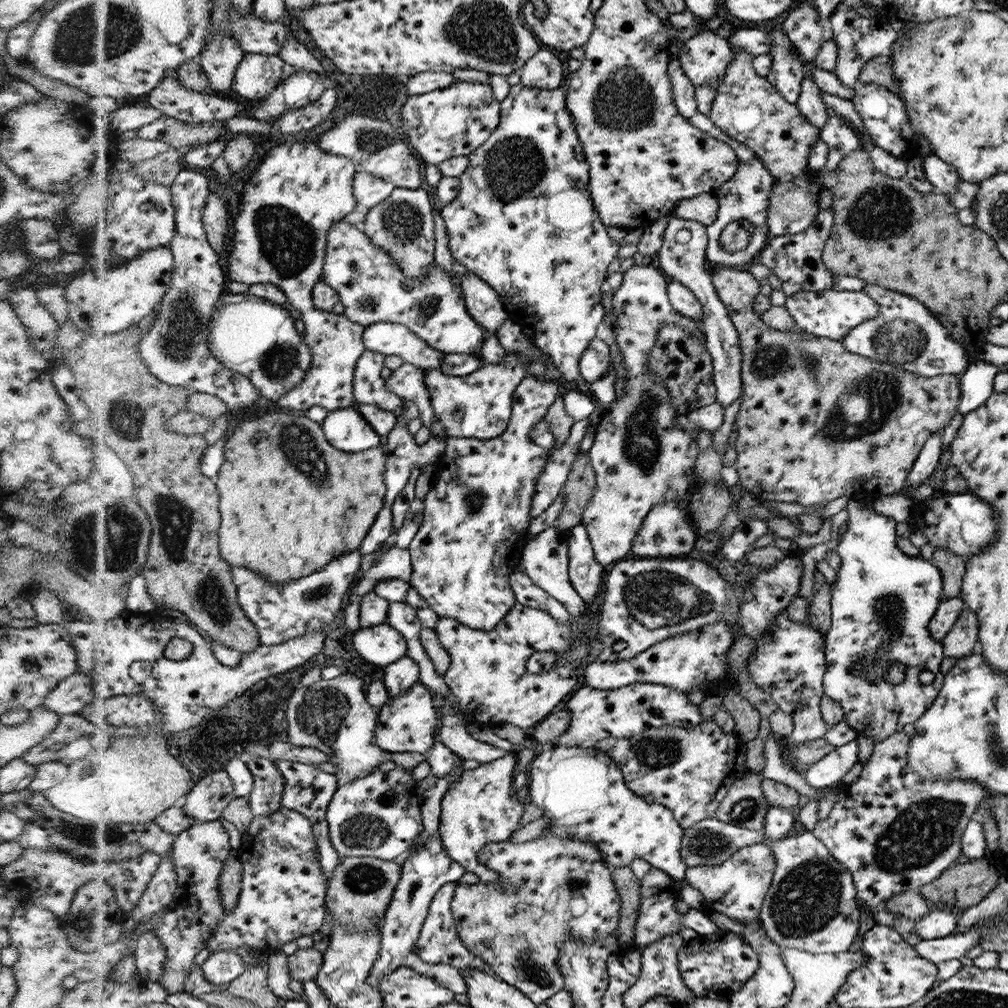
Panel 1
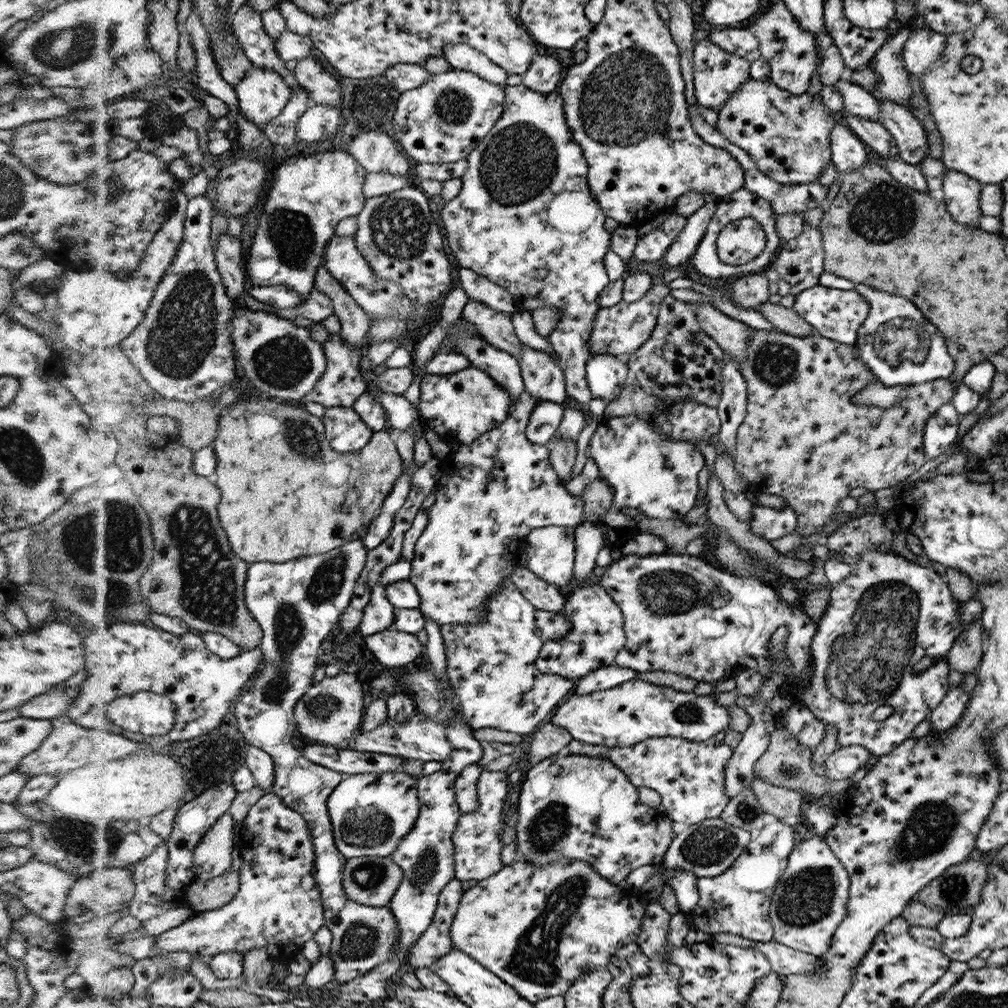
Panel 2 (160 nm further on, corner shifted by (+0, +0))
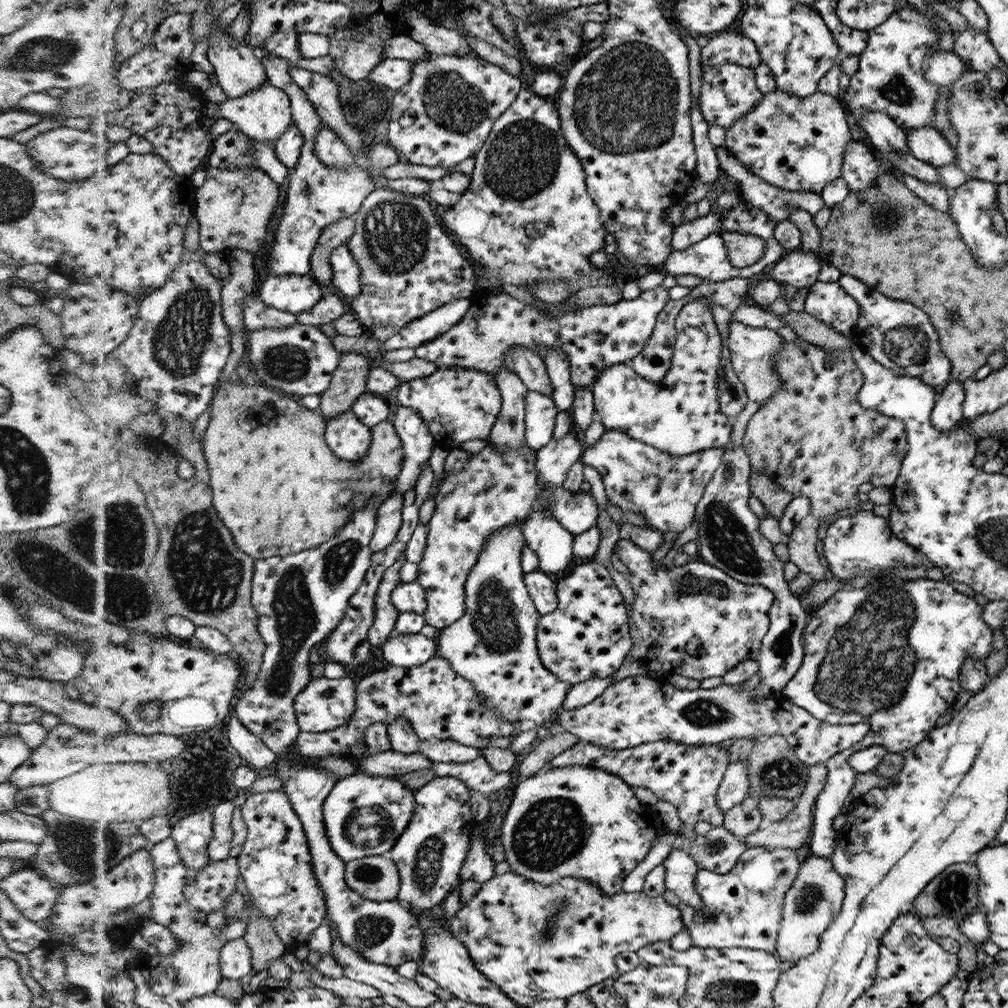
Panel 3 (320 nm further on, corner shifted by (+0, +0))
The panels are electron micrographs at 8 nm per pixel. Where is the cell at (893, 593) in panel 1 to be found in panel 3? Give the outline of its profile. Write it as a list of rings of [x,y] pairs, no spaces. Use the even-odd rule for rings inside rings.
[[[890,576],[878,584],[844,588],[816,609],[803,634],[803,663],[778,696],[833,725],[867,722],[871,732],[826,762],[825,785],[814,803],[812,814],[810,850],[813,854],[829,858],[835,852],[836,844],[840,844],[836,842],[837,831],[832,828],[832,822],[841,814],[856,778],[850,763],[852,754],[872,745],[882,745],[887,752],[903,753],[922,742],[934,728],[936,720],[956,702],[961,691],[958,676],[964,661],[968,658],[984,661],[992,652],[992,630],[984,622],[983,606],[956,591],[950,583],[927,577],[905,580]]]

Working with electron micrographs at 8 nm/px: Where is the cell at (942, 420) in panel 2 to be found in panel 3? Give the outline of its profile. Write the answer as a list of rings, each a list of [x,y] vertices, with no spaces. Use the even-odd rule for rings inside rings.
[[[950,380],[938,394],[936,405],[930,415],[931,423],[943,433],[961,428],[966,420],[962,403],[964,403],[962,383]]]

